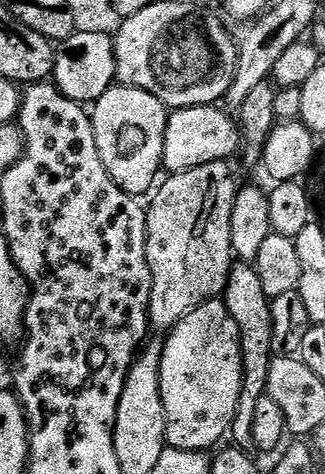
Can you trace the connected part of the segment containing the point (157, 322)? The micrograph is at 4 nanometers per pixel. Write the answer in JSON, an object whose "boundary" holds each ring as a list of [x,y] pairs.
{"boundary":[[[223,161],[171,174],[166,177],[170,179],[161,180],[162,188],[160,183],[153,192],[154,200],[146,207],[146,252],[148,269],[152,269],[150,325],[155,332],[169,332],[192,309],[209,299],[219,298],[225,292],[232,266],[232,205],[236,194],[230,166],[229,162]]]}

